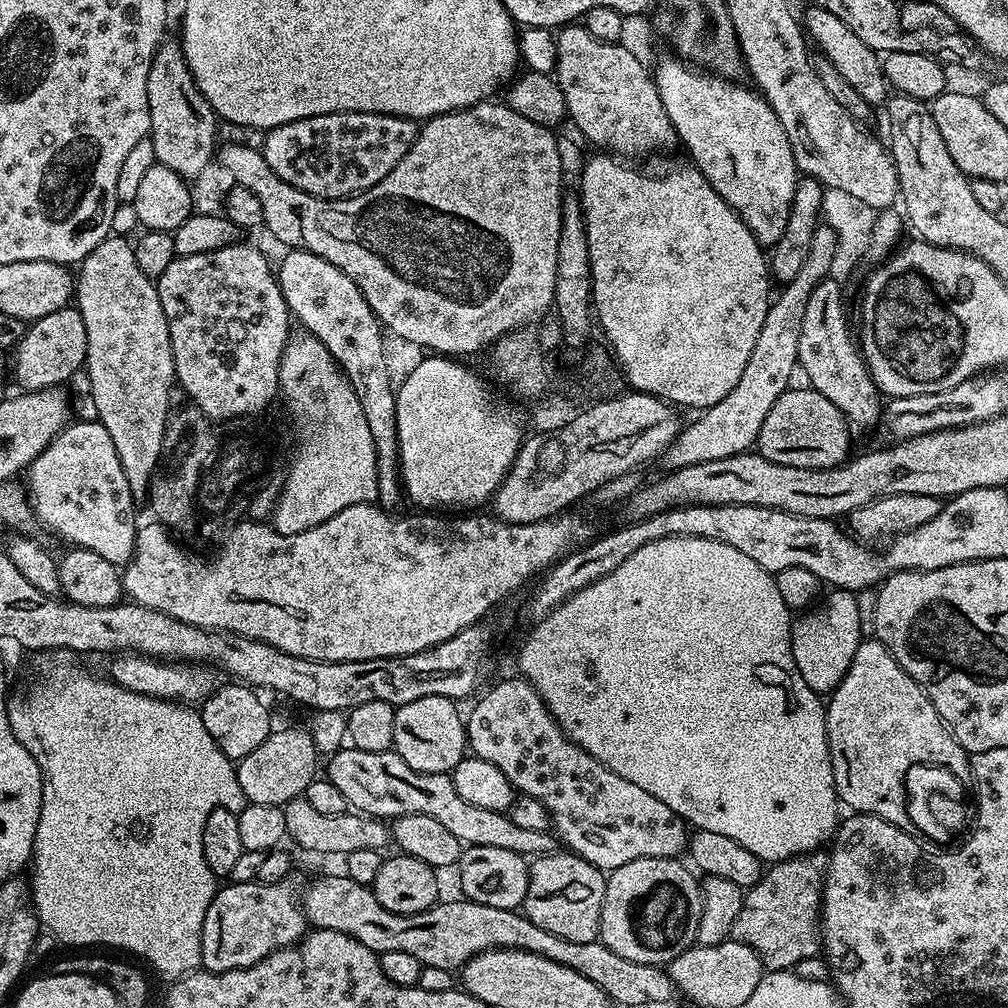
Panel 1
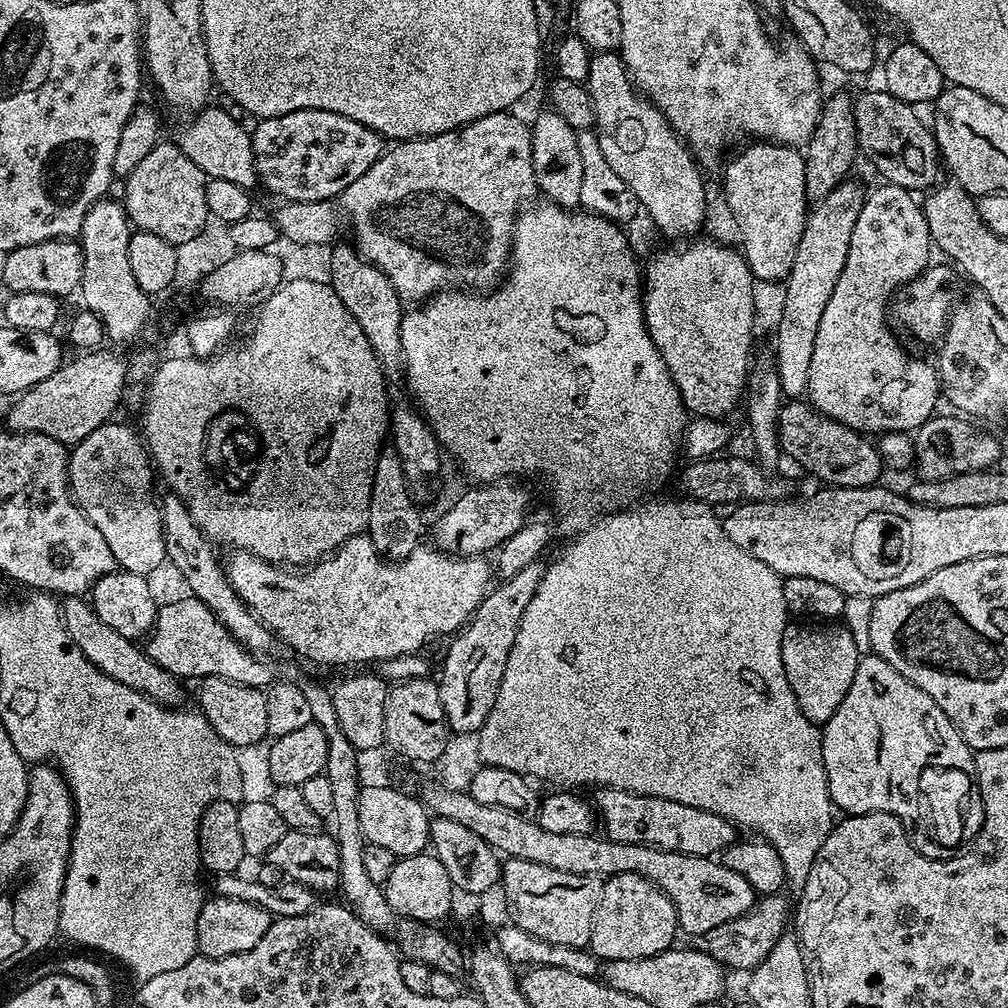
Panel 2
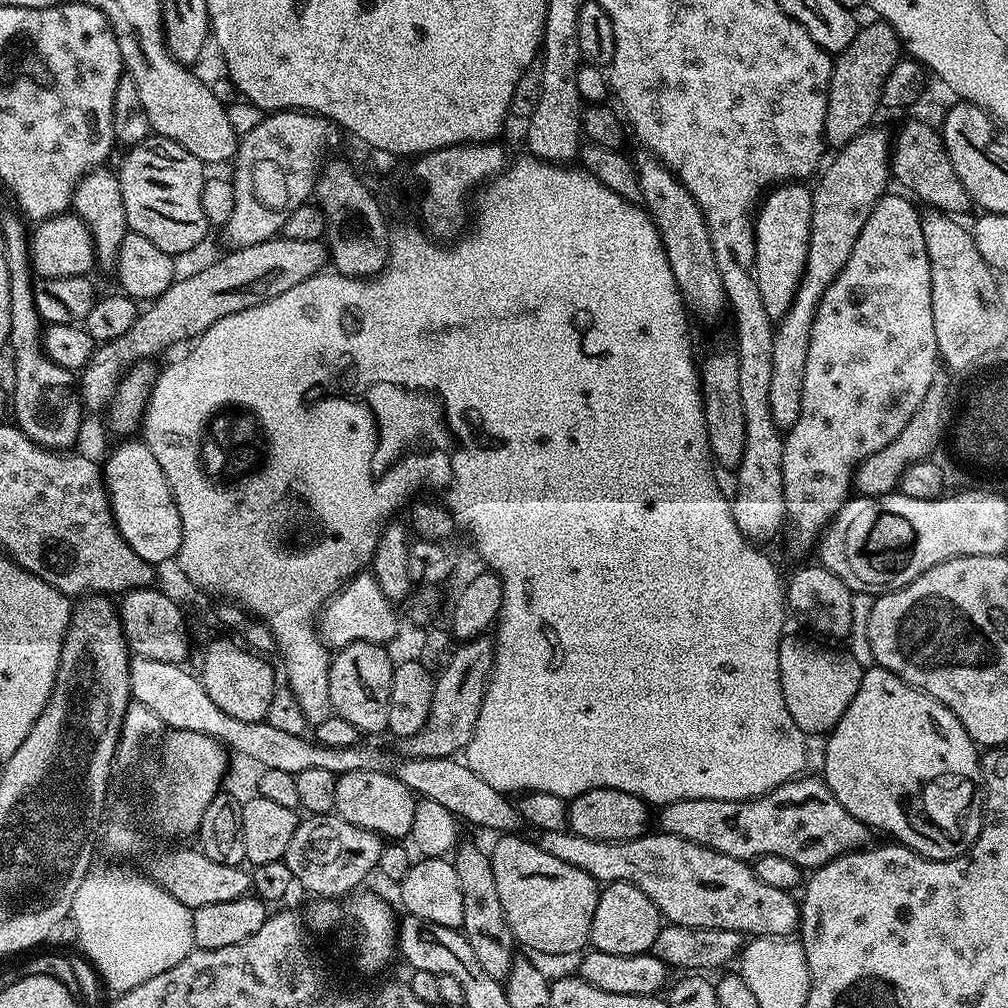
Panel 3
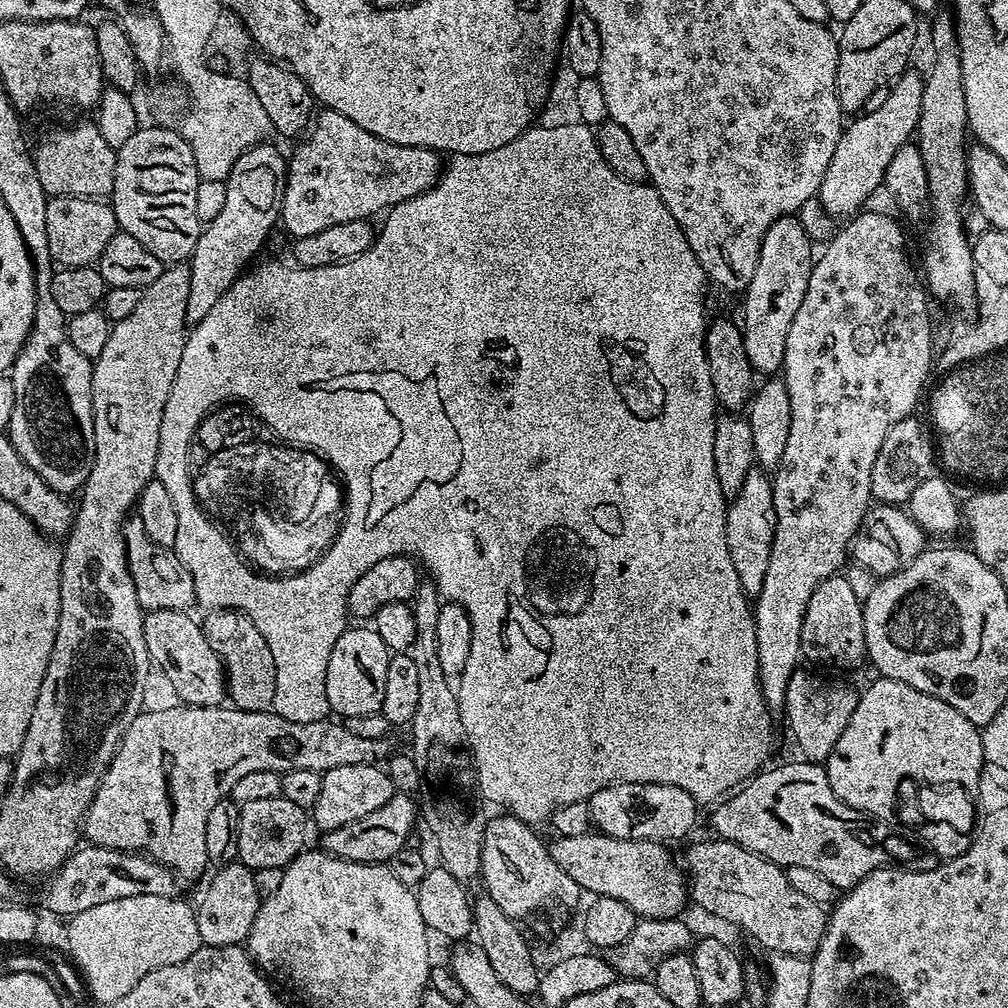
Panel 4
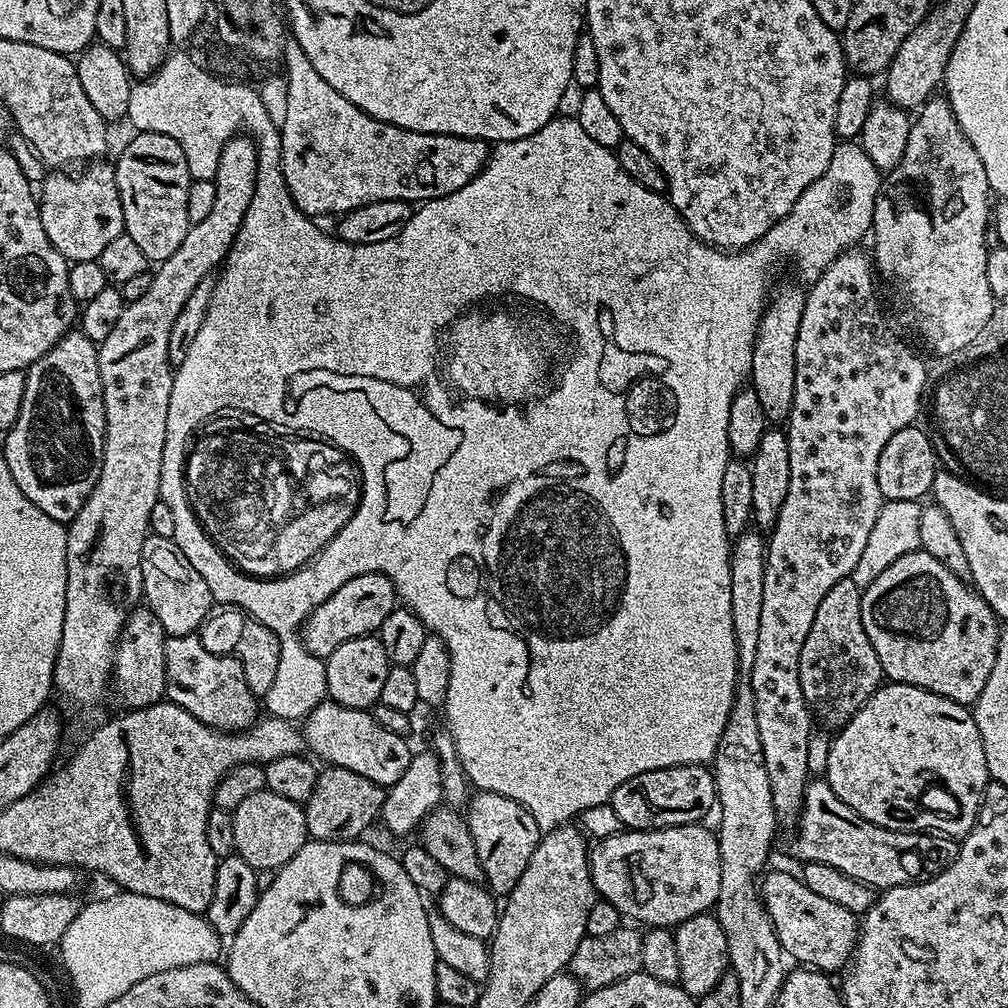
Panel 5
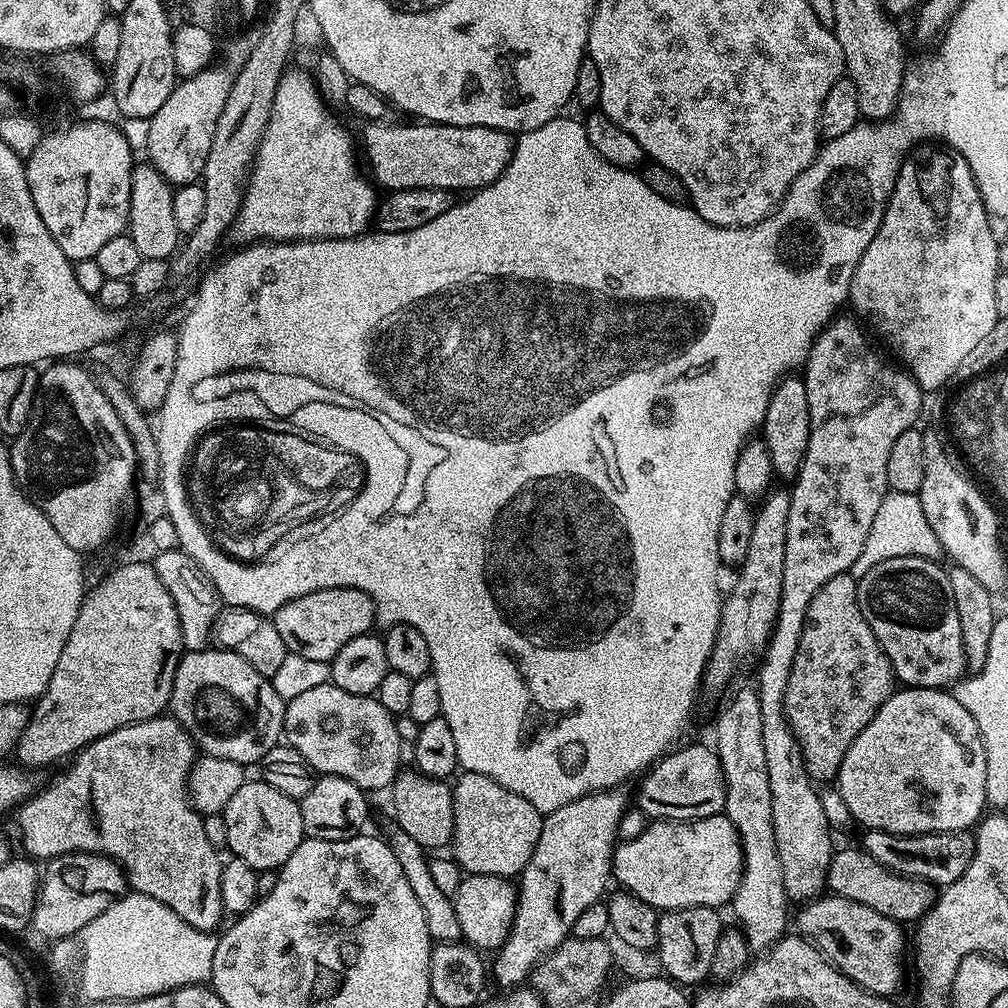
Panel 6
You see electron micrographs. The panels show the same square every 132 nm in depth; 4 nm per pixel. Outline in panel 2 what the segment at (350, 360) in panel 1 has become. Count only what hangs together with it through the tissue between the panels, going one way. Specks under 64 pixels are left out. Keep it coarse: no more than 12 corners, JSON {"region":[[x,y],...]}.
{"region":[[395,451],[370,472],[366,535],[389,562],[421,547],[426,524]]}

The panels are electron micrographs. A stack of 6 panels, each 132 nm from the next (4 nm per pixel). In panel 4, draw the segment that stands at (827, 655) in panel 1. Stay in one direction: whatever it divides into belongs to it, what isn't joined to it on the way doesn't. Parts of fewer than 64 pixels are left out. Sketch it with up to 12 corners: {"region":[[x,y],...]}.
{"region":[[804,670],[782,710],[799,755],[824,764],[860,692]]}

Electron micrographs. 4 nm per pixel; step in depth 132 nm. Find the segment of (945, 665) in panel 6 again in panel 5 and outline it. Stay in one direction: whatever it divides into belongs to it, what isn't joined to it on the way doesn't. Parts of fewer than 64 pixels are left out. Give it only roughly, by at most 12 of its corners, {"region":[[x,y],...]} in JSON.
{"region":[[917,550],[860,597],[891,683],[975,705],[1002,627]]}

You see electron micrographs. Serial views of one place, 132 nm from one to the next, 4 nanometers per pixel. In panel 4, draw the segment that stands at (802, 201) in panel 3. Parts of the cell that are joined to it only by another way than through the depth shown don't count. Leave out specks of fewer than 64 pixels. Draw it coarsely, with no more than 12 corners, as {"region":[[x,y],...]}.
{"region":[[799,215],[766,230],[743,293],[746,354],[784,367],[814,242]]}

